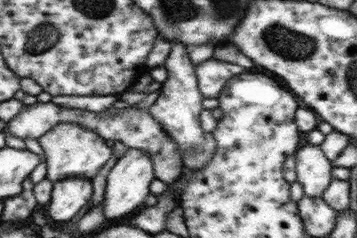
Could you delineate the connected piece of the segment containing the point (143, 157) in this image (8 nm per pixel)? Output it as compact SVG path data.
M128 148L110 168L105 180L102 214L107 220L119 220L129 218L131 214L137 214L137 210L143 206L145 196L149 194L147 186L153 180L153 169L149 160L149 154L139 149Z

